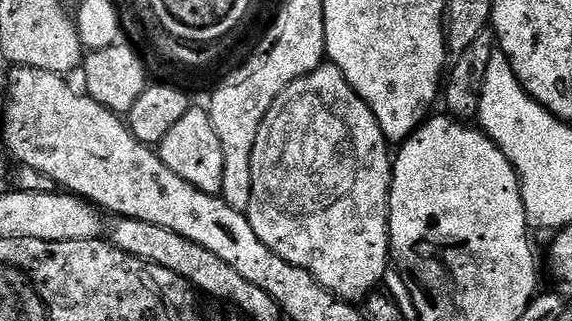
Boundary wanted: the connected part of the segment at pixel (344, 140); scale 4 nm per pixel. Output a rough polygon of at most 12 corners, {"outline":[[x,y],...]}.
{"outline":[[322,63],[255,135],[255,235],[360,303],[391,269],[391,145]]}

